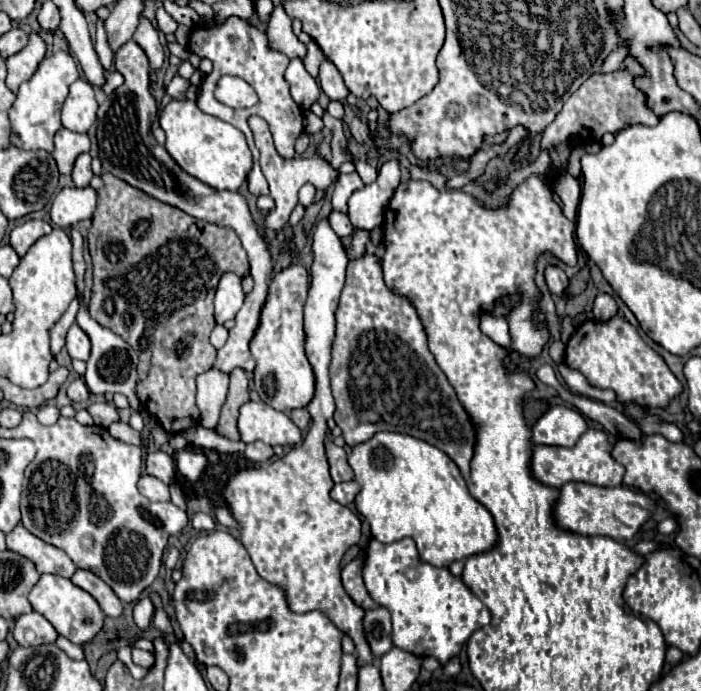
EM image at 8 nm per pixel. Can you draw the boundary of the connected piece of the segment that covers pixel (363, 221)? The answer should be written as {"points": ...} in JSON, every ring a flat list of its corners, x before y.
{"points":[[389,160,379,168,379,176,371,186,355,192,349,200,349,218,355,228,373,230,383,222,383,208,391,198,391,192,401,182,401,170,397,160]]}

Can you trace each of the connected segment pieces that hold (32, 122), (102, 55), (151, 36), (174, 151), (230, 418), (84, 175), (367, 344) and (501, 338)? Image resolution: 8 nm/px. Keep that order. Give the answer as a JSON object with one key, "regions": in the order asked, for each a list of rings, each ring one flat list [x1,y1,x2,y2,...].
{"regions":[[[59,50,39,64,35,74,19,86,17,98,9,110,11,118,11,144,23,150,47,150,53,152,53,136,61,128,61,106,69,94,69,84,79,78,73,56]],[[99,18,97,20,97,38,95,38,95,50,97,50,97,56,99,56,99,60,101,60,101,64,103,64,103,68,111,68,113,66,113,50,111,50,111,46,109,46,109,42,107,42,107,30,105,30,105,26,103,26,103,20]],[[141,16,139,26,137,26,135,34,133,34,133,40,145,50,145,54,147,54,147,58,149,58,151,70,153,70,153,72,161,70,163,58,165,58,165,56,163,56,163,46,161,46,161,42,159,42,157,30,153,28,153,24,151,24,145,16]],[[171,100,163,108,159,124,167,134,167,152,187,174,195,176,215,190,237,190,245,182,247,172,251,170,251,152,241,130,201,112,191,100]],[[233,370,231,374,231,386,229,394,225,400,225,438,229,440,239,440,239,430,237,430,237,418,239,418,239,408,249,402,249,380,245,370]],[[81,154,77,160,75,160,75,168,73,168,73,184,77,188,87,188,91,178,93,178,93,172,91,172,91,156,89,154]],[[375,254,349,260,347,280,335,316,337,332,329,368,337,404,333,418,345,430,343,438,347,446,365,442,381,430,409,434,443,450,467,480,475,428,449,380,435,364,415,308,385,286,381,262]],[[483,316,481,328,483,328,483,332,487,332,487,336,491,336,491,340,495,340,497,344,507,344,509,332,507,332,507,322,505,322,503,318]]]}

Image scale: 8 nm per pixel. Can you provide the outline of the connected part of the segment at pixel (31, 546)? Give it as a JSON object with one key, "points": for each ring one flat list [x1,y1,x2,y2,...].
{"points":[[17,524,7,534,7,550,27,556,37,566,39,574,59,574,63,578,71,578,77,570,63,550,33,536,29,530,25,530,23,524]]}

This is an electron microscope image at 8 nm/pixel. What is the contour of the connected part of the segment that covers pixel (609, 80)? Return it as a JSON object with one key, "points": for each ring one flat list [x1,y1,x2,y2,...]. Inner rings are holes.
{"points":[[627,58,623,62,623,66,625,66,623,70,617,70,611,74,593,74,589,80,585,80,581,84,581,88,569,96,569,100,563,104,563,108,555,116,555,120,545,128,541,148,547,150,553,144,579,136,581,130,583,130,583,136,601,140,601,136,605,132,615,134,633,124,655,126,659,122,659,118,651,112,651,108,647,108,647,104,643,100,643,92,639,92,635,88,635,84,631,84,631,76,635,76,635,72,639,72,639,68,635,68,635,64,631,64,631,72,627,72]]}

